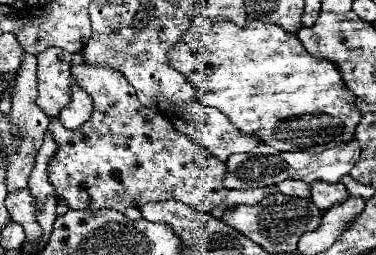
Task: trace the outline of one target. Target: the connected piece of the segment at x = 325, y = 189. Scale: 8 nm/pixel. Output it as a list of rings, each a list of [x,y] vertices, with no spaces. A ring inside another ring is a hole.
[[[318,182],[318,184],[310,186],[310,188],[312,188],[312,202],[322,212],[330,210],[336,204],[342,204],[350,196],[342,182],[338,182],[338,184],[322,184],[322,182]]]

